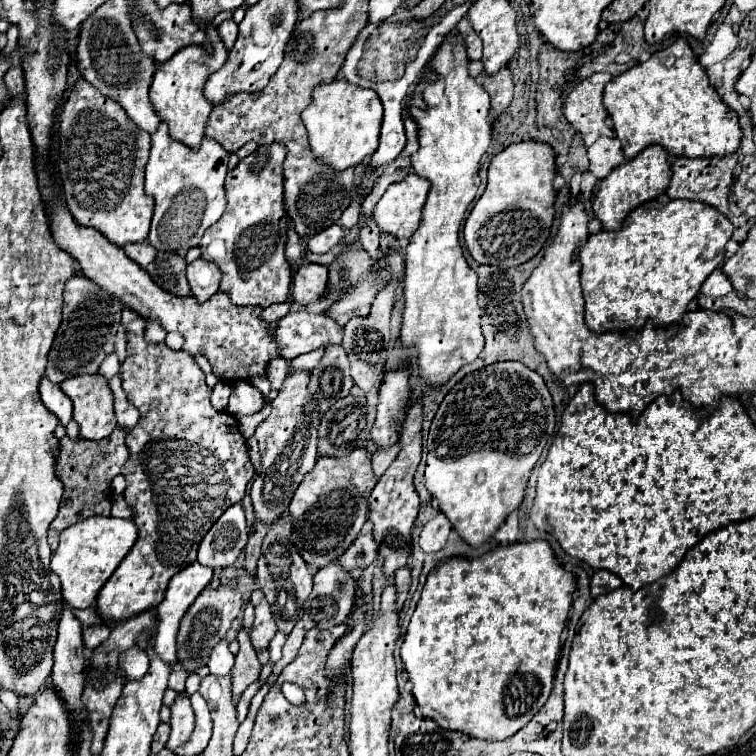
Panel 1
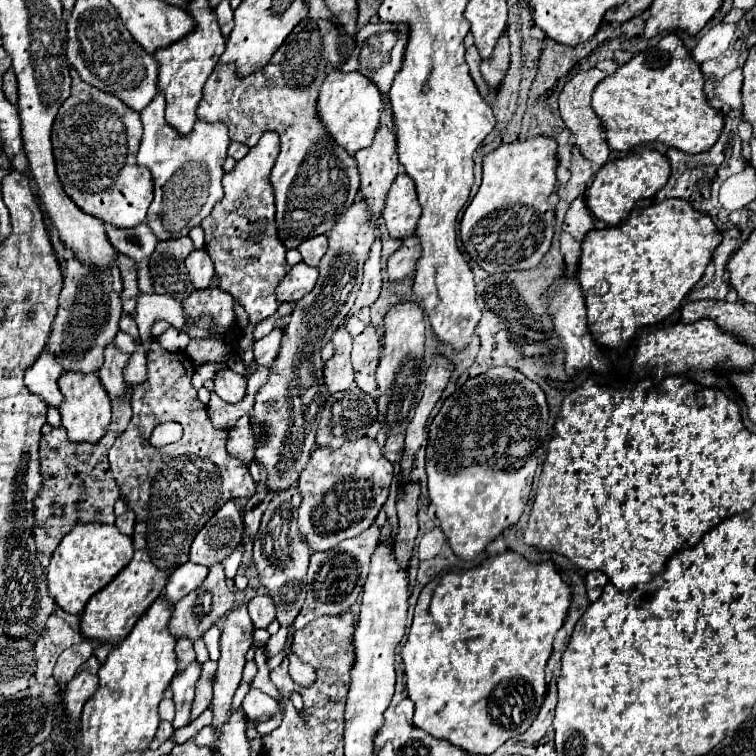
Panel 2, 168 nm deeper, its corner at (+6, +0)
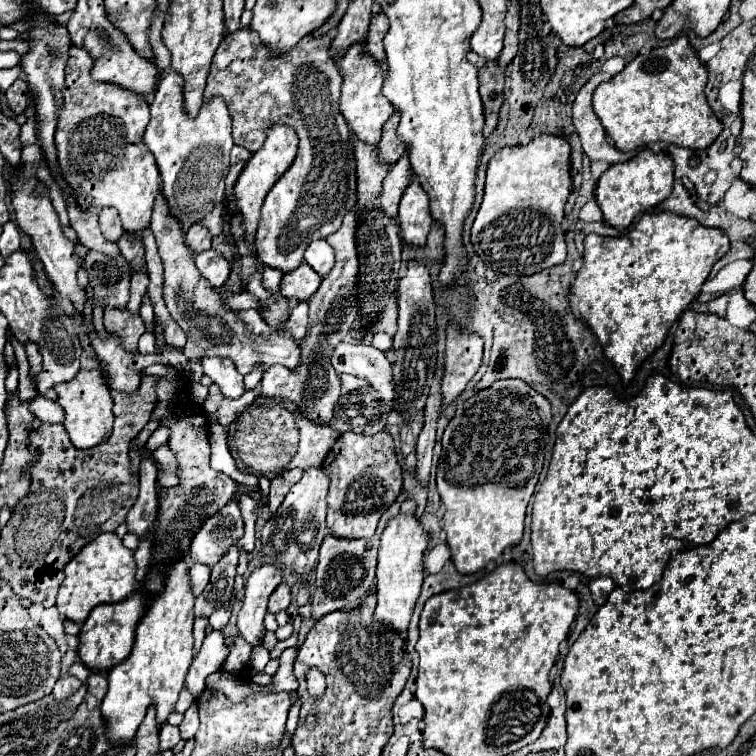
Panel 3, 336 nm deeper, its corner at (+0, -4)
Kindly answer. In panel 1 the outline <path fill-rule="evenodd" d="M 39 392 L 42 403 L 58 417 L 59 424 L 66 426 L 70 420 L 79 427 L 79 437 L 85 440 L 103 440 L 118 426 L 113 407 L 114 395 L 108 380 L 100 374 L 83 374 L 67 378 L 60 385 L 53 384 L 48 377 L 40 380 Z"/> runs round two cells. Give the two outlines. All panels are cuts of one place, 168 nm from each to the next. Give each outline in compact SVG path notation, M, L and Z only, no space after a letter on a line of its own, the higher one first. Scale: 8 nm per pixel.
M96 373L67 378L61 382L60 389L70 398L73 405L73 419L78 424L79 437L85 440L103 440L118 426L113 407L114 395L104 376Z
M44 376L40 380L39 392L42 403L58 417L59 424L65 427L70 420L73 420L73 405L70 398L60 389L60 385L53 384Z

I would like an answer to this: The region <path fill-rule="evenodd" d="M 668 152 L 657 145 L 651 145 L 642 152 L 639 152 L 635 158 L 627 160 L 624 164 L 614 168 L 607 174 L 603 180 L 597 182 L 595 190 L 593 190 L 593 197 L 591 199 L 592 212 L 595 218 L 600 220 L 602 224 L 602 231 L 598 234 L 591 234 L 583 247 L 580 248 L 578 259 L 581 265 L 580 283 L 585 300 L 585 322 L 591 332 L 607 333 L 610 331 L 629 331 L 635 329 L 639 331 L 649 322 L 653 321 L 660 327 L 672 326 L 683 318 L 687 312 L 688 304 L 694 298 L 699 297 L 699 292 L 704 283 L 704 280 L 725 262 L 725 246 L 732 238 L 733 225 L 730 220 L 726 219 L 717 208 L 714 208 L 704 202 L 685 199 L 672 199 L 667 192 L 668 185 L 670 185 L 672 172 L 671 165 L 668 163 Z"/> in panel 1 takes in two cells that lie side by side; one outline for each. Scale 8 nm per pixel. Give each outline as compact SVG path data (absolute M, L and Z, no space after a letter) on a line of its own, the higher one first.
M651 145L639 152L635 158L611 170L603 180L597 182L593 190L591 207L593 215L600 220L603 229L618 231L630 211L638 209L649 200L665 195L672 177L668 157L668 152L664 148Z
M661 195L657 199L649 200L641 204L638 209L629 212L624 219L623 226L618 231L602 229L598 234L591 234L583 247L580 248L578 259L581 265L580 283L585 300L585 322L591 332L607 333L610 331L629 331L635 329L639 331L649 322L653 321L660 327L672 326L683 318L687 312L688 304L694 298L699 297L699 292L704 280L725 262L725 246L732 238L733 225L726 219L717 208L704 202L685 199L672 199L668 195Z

